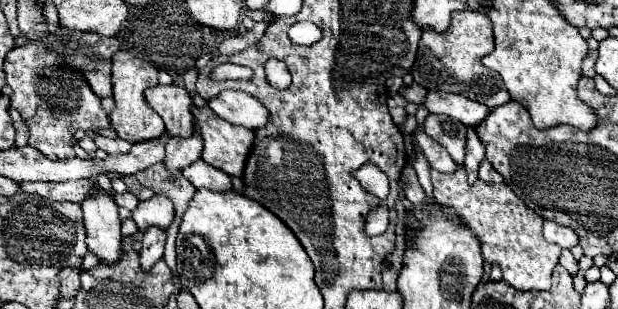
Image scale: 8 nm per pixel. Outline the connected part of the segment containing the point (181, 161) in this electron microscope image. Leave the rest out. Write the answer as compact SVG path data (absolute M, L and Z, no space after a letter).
M195 127L193 135L191 135L189 139L177 139L177 137L171 137L171 139L167 141L167 157L165 157L165 165L167 165L167 169L169 169L173 175L177 175L179 169L183 169L183 167L195 163L195 161L201 157L201 147L203 147L203 143L201 143L201 133L197 131L197 127Z

